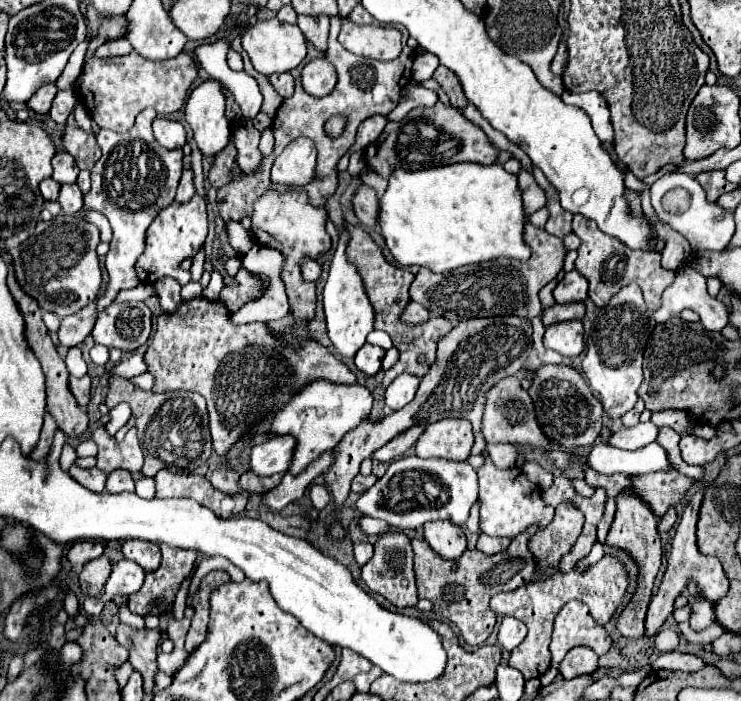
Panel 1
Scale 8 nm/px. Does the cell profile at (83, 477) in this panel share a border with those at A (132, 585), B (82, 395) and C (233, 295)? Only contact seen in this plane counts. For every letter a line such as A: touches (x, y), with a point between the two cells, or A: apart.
A: apart
B: apart
C: apart

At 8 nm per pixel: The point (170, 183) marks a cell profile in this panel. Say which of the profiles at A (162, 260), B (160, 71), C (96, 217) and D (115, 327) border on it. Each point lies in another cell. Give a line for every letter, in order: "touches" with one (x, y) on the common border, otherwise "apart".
A: touches (145, 237)
B: touches (133, 123)
C: touches (106, 217)
D: touches (105, 307)

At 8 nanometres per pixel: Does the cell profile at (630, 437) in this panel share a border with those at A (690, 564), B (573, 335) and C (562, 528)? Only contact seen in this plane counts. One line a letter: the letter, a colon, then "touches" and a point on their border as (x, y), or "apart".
A: apart
B: apart
C: apart

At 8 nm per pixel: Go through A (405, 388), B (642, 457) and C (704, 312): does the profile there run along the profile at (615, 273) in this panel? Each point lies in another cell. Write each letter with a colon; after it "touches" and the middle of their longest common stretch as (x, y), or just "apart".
A: apart
B: apart
C: touches (663, 291)

